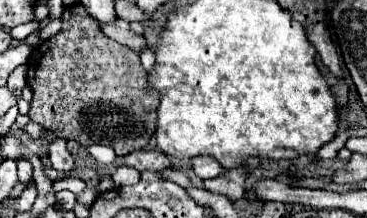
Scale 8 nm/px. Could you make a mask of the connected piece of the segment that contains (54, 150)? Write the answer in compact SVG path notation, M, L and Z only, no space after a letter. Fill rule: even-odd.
M55 139L49 145L49 159L53 169L57 171L71 171L75 167L71 153L67 153L67 141L61 141L61 139Z

